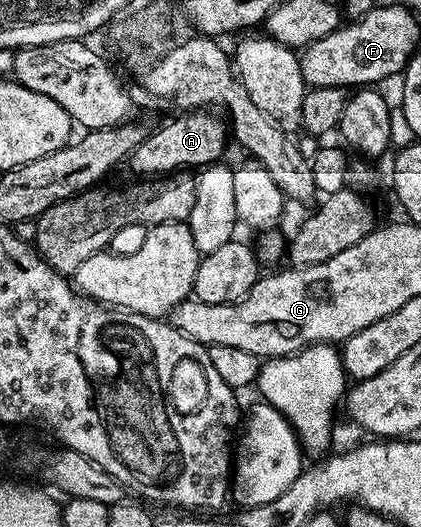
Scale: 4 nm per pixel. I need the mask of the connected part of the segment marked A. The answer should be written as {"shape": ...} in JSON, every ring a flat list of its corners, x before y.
{"shape":[[192,109,180,113,177,119,164,123,160,128,149,130,148,136,134,149,134,153,126,160,126,167,133,171,136,177,167,177,181,169,203,169,215,164,216,159,224,151,224,142,229,142,230,131,225,120,219,119,219,114,208,109]]}

